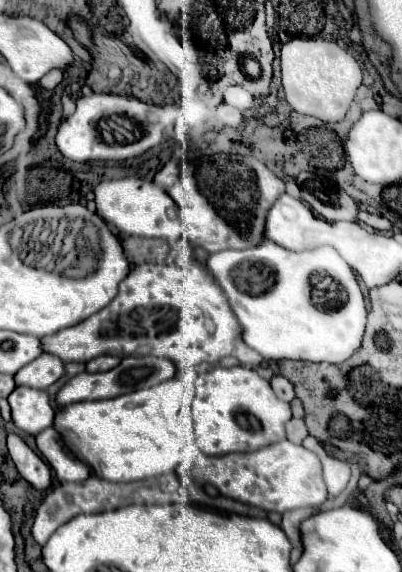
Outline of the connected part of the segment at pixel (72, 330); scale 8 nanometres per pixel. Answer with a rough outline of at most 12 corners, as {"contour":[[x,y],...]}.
{"contour":[[194,263],[134,267],[110,305],[40,339],[64,363],[232,355],[242,329]]}

